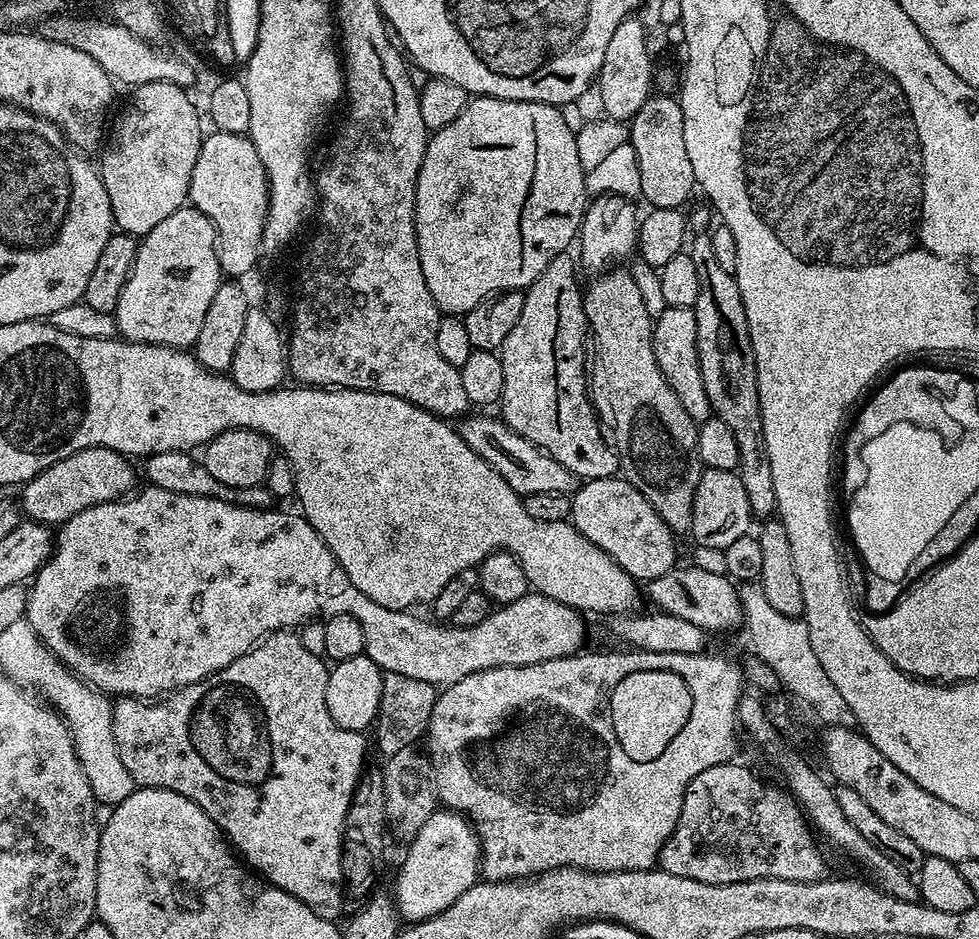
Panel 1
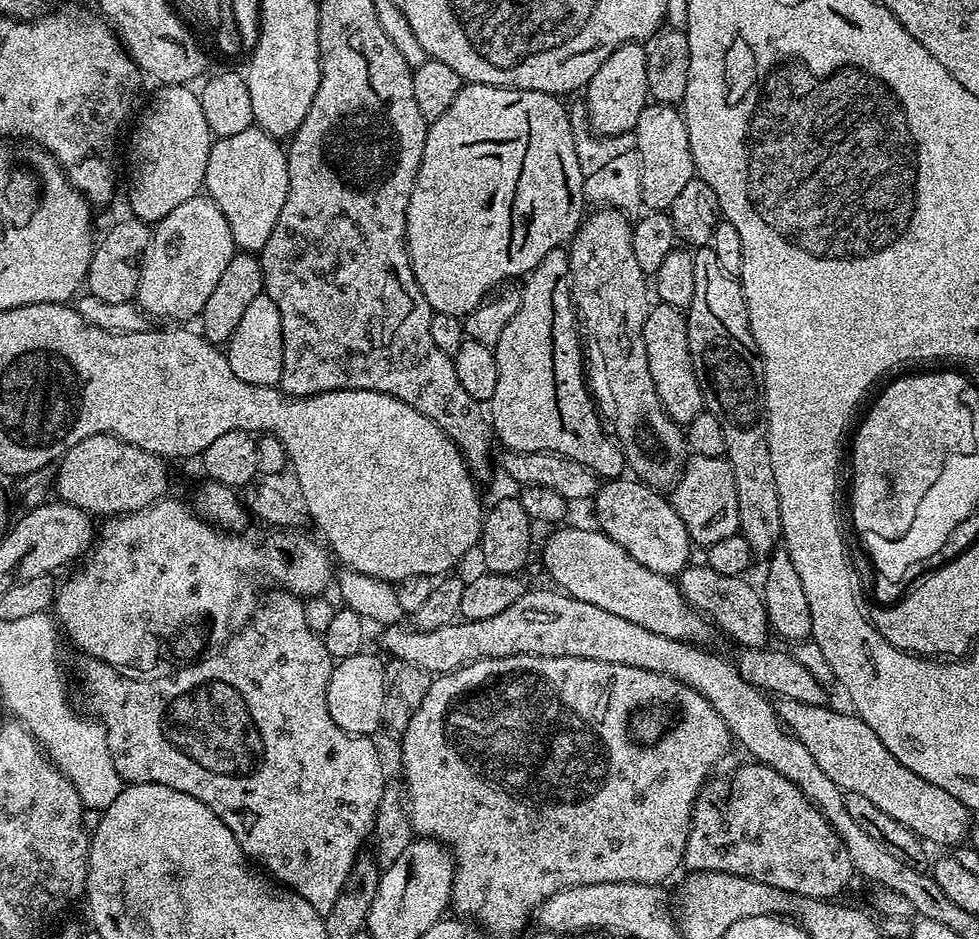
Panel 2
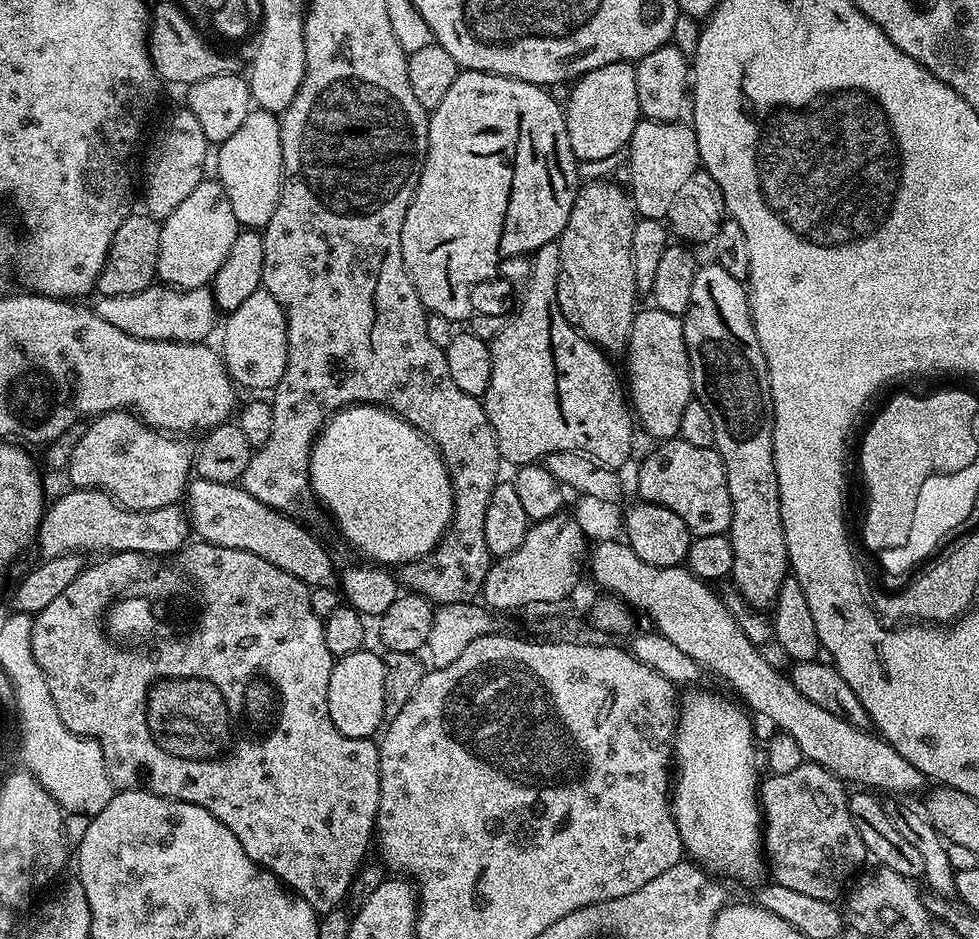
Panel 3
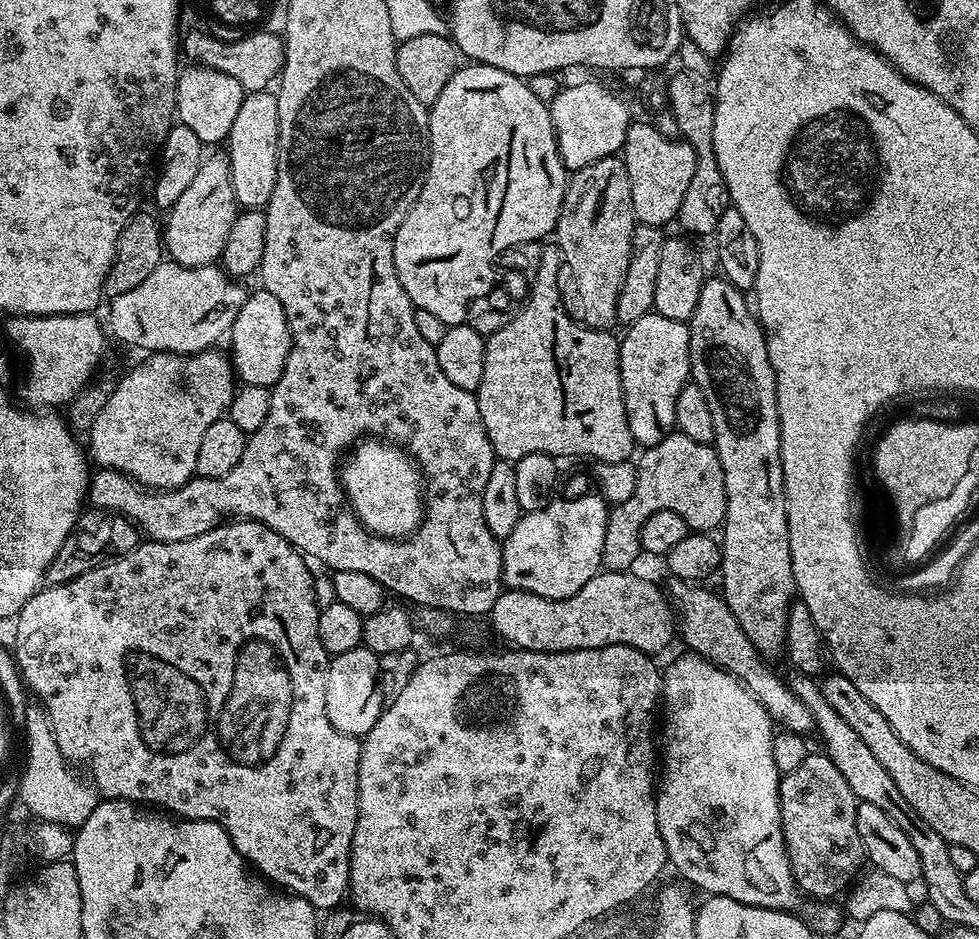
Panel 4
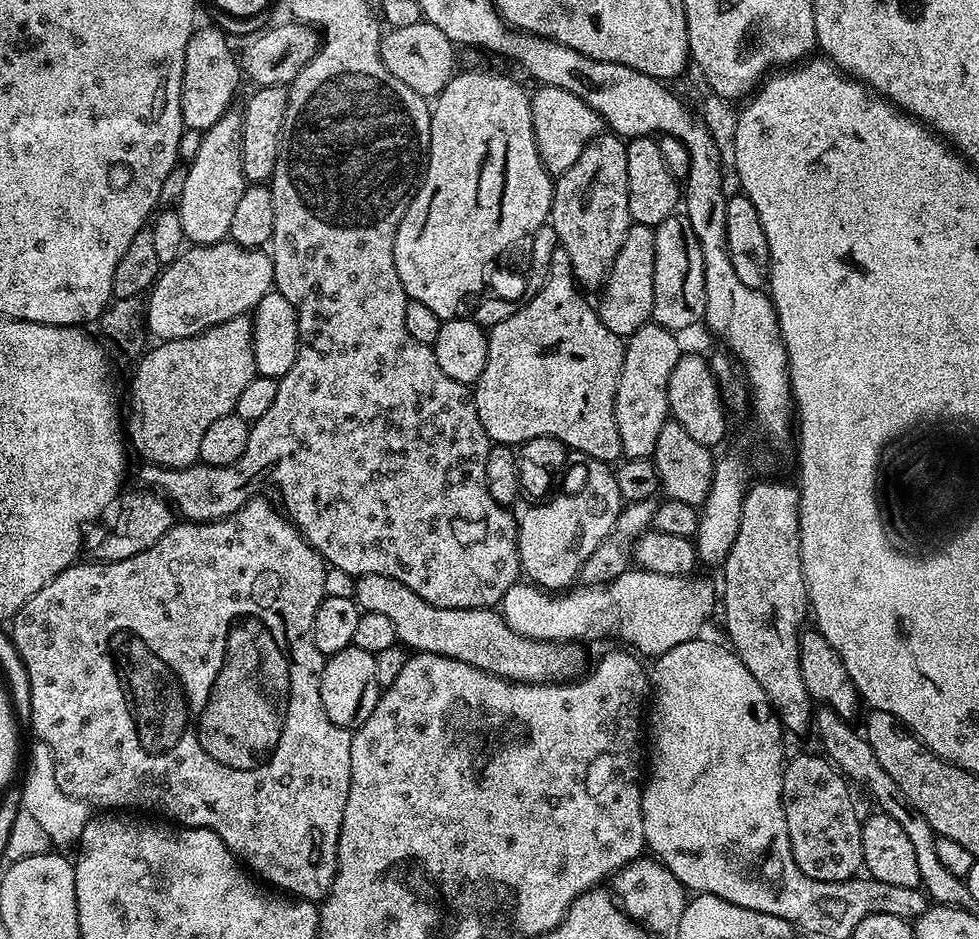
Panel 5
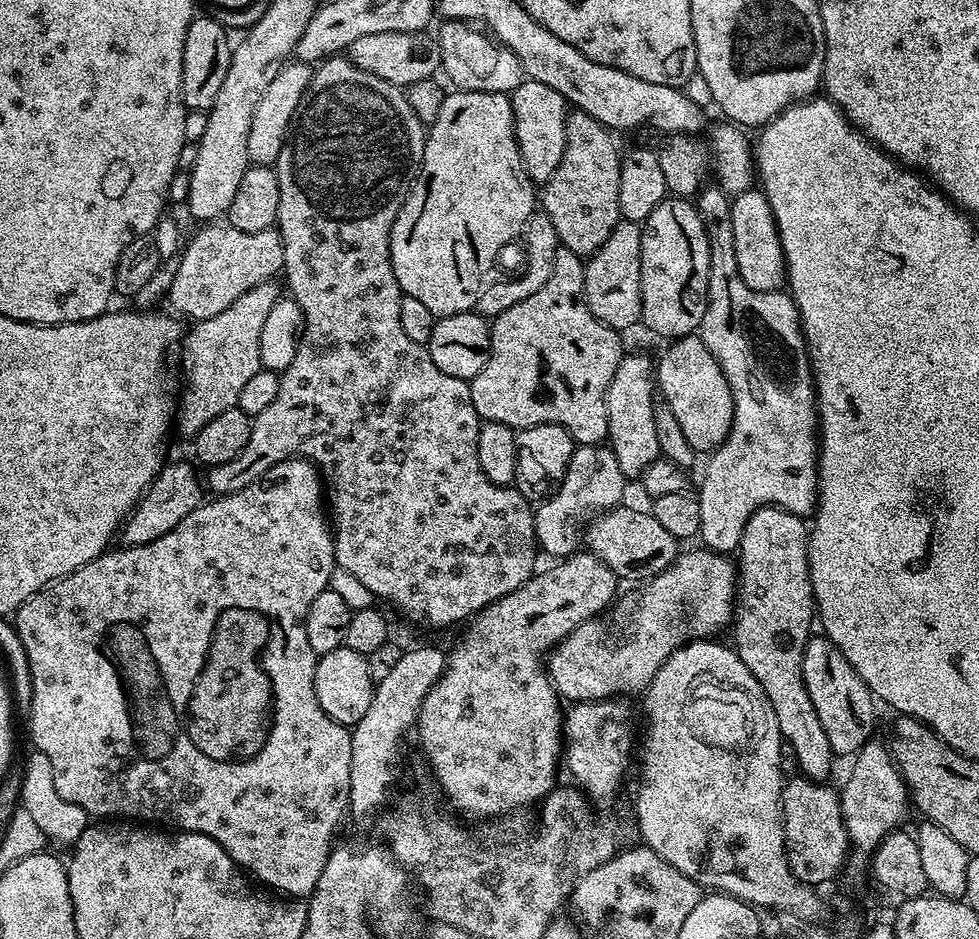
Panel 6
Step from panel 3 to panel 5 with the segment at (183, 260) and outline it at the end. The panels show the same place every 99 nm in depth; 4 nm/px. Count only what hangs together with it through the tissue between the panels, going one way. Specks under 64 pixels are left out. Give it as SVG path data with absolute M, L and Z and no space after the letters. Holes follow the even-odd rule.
M230 110L203 133L195 160L187 165L184 185L180 188L180 228L192 246L219 244L228 236L234 209L242 198L246 181L242 170L242 134L244 118Z

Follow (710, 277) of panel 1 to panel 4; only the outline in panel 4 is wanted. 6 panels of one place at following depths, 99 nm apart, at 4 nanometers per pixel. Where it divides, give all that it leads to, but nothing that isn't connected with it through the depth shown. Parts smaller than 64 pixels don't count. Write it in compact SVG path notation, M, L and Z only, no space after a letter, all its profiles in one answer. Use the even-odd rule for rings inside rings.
M723 278L705 279L702 290L698 294L698 306L694 310L690 321L690 373L691 383L697 384L706 394L706 406L710 406L710 414L714 418L714 447L718 454L718 462L722 466L722 478L726 486L726 514L722 525L722 547L720 550L720 570L718 580L724 583L722 595L726 606L730 606L730 614L738 618L738 626L746 630L746 638L754 642L754 646L765 658L773 658L785 651L786 626L788 615L797 595L794 582L794 570L790 562L790 530L788 529L788 511L786 510L786 498L784 497L784 471L782 470L782 458L780 457L780 419L778 418L778 402L776 401L776 375L772 369L772 363L766 350L764 341L764 329L761 328L759 319L754 315L753 309L744 301L745 293L733 286L729 280Z

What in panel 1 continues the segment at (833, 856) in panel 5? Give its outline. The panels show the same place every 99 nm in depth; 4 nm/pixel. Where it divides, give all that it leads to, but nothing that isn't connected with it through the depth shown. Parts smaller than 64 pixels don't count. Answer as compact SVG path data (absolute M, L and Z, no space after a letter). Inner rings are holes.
M740 762L702 770L686 786L676 832L660 851L659 871L694 878L703 884L733 884L762 878L790 882L825 879L829 875L828 864L816 845L817 837L805 813L796 800L781 792L759 780Z

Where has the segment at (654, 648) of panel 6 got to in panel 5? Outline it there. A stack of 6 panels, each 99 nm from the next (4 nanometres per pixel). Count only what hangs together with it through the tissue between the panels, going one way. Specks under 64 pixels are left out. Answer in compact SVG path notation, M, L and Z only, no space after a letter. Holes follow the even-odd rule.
M386 574L355 577L354 599L361 612L383 614L394 625L397 641L413 653L442 654L522 684L556 682L571 677L575 668L585 667L584 652L580 649L583 647L579 643L552 643L523 637L507 625L495 607L443 608L427 604L410 586L402 586L402 582L386 578Z

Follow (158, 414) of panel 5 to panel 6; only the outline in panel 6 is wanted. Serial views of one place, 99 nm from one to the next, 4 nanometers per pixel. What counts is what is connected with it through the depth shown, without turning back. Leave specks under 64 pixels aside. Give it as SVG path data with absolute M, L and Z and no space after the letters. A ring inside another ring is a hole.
M269 282L246 290L246 294L230 302L222 314L195 321L189 332L187 329L182 340L184 349L180 352L180 364L184 367L184 380L188 385L184 388L184 396L182 392L178 400L178 432L180 428L187 438L195 438L198 430L202 430L210 418L218 418L222 410L236 407L238 394L242 394L246 382L262 371L262 325L274 302L282 296L274 285Z

